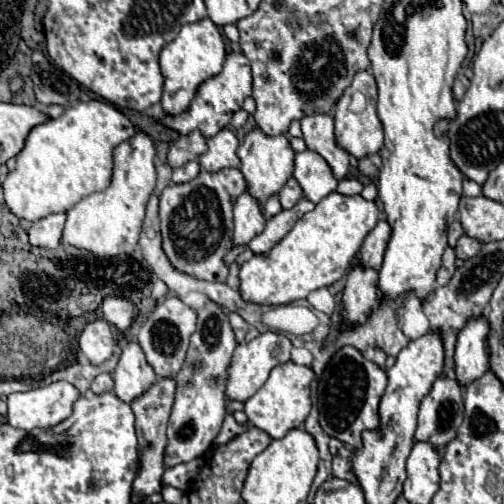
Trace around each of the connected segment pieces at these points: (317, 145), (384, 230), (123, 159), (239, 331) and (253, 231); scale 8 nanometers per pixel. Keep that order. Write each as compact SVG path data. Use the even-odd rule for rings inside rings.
M312 115L302 119L302 139L310 151L326 159L334 177L342 181L348 173L350 155L334 141L334 119L330 115Z
M378 221L378 225L366 235L360 251L360 265L380 269L384 259L384 247L388 245L388 223Z
M138 131L134 139L120 143L114 149L114 177L110 187L84 197L66 213L62 243L86 249L98 257L116 257L134 251L134 245L138 245L146 203L156 187L154 159L154 145L142 131Z
M230 313L228 317L230 317L230 325L232 325L232 329L234 329L236 341L242 343L242 341L244 341L244 335L246 335L246 331L248 331L248 323L246 323L238 313Z
M248 191L242 193L240 199L236 199L234 203L234 237L232 237L234 247L248 245L250 239L260 235L264 223L266 221L262 217L262 209L256 203L256 199L252 199Z

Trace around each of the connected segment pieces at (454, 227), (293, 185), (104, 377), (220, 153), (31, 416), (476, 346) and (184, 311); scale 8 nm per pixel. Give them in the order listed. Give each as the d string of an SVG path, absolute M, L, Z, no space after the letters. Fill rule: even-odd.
M456 219L448 225L448 245L454 249L456 247L456 241L464 235L464 229L462 229L462 223Z
M288 179L288 183L282 187L280 191L280 203L282 203L282 209L292 209L300 199L302 199L302 191L300 191L300 185L296 183L296 179Z
M100 373L100 375L92 381L92 387L90 387L90 389L92 389L96 395L102 395L102 393L114 389L114 381L112 381L112 377L110 377L108 373Z
M222 129L214 137L208 139L208 151L200 155L198 163L206 171L220 171L226 167L240 167L240 159L236 157L238 139L230 129Z
M56 381L40 389L8 395L8 423L30 431L36 427L54 427L70 417L78 389L68 381Z
M470 319L456 341L456 381L466 387L488 371L488 321Z
M170 297L156 305L152 315L140 329L138 343L146 355L148 365L154 369L158 377L176 377L186 359L186 351L190 345L190 335L196 331L196 311L186 307L178 297Z

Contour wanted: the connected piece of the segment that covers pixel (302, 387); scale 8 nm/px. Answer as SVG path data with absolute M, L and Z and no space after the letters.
M286 361L286 363L276 365L270 371L268 381L256 391L256 395L252 395L244 403L244 411L248 415L248 421L254 427L260 427L262 431L266 431L272 439L280 439L290 429L300 427L306 421L310 407L312 407L312 401L310 401L312 379L314 379L314 371L310 367L296 365L294 361Z

